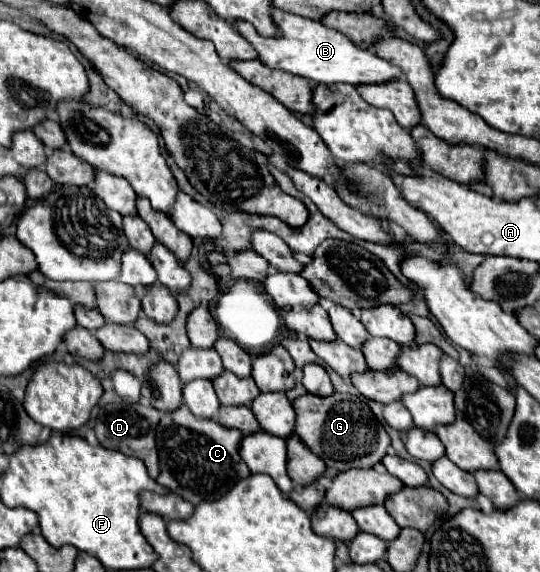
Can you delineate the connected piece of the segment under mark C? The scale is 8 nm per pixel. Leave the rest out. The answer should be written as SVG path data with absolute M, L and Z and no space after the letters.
M187 406L167 412L161 416L157 428L157 450L161 460L161 474L157 482L171 488L171 492L179 494L193 506L219 500L229 492L229 486L235 486L239 480L251 476L247 464L239 456L241 440L243 432L223 428L213 420L199 420L187 410Z

